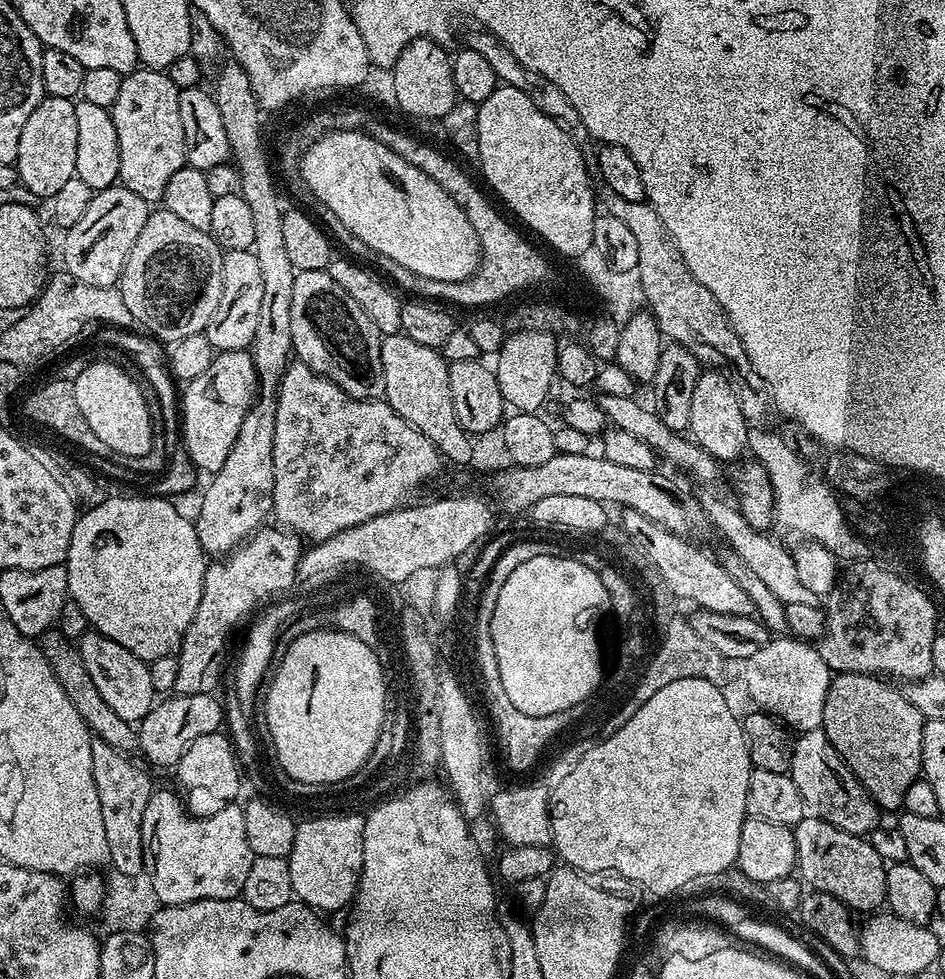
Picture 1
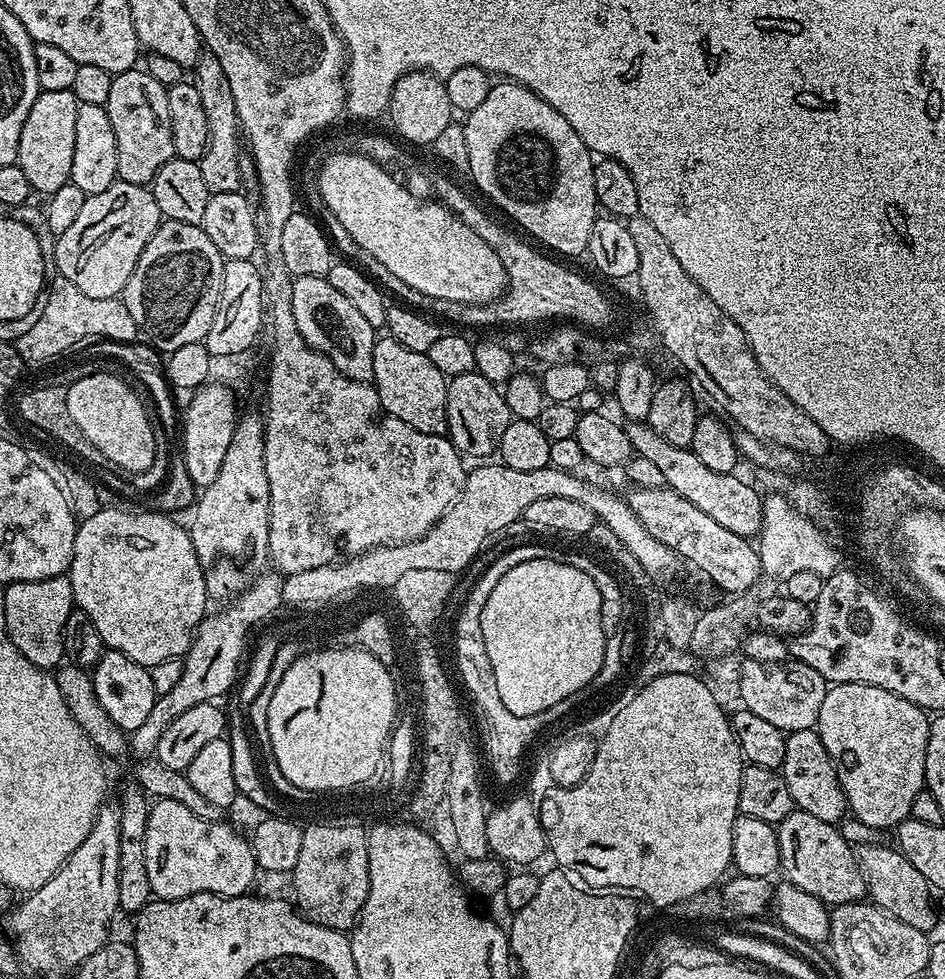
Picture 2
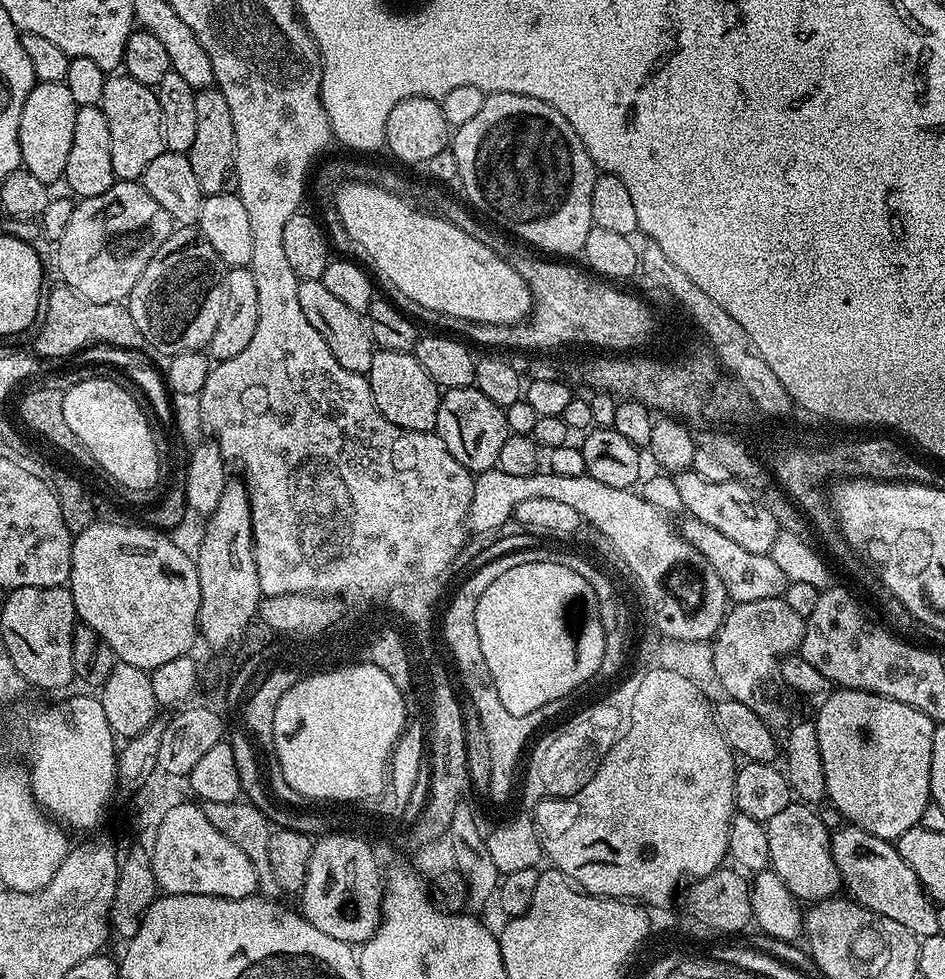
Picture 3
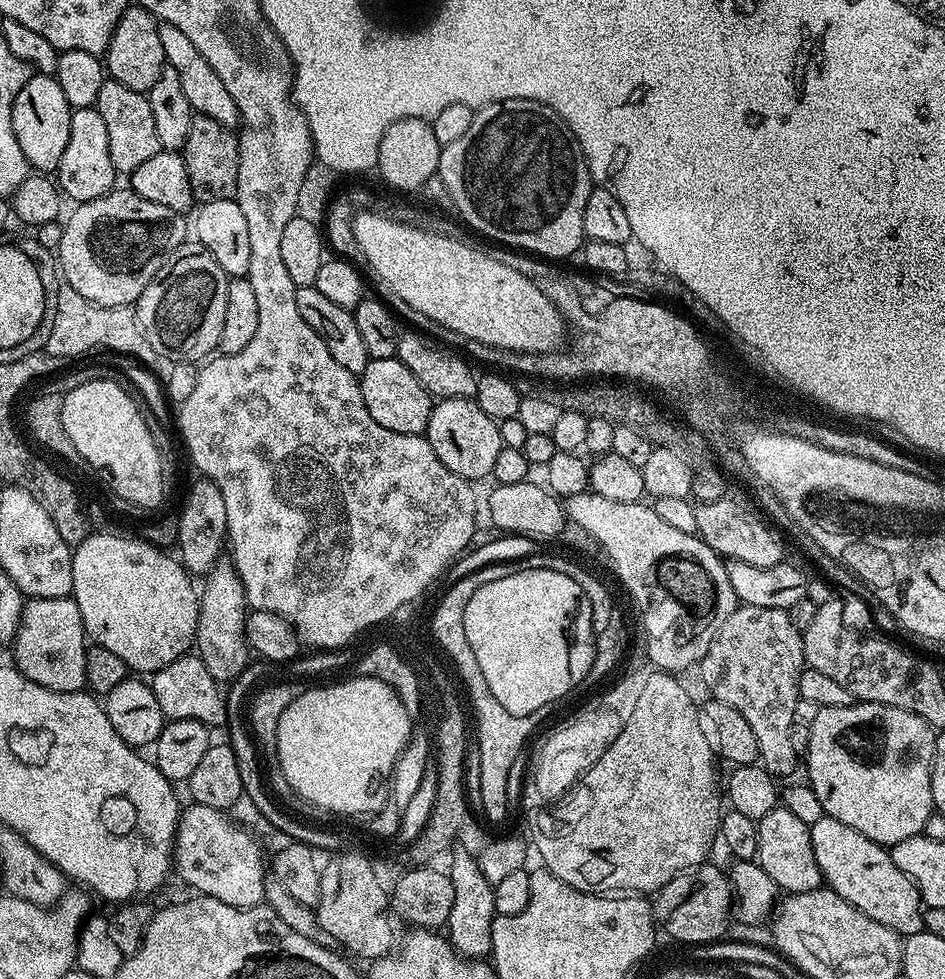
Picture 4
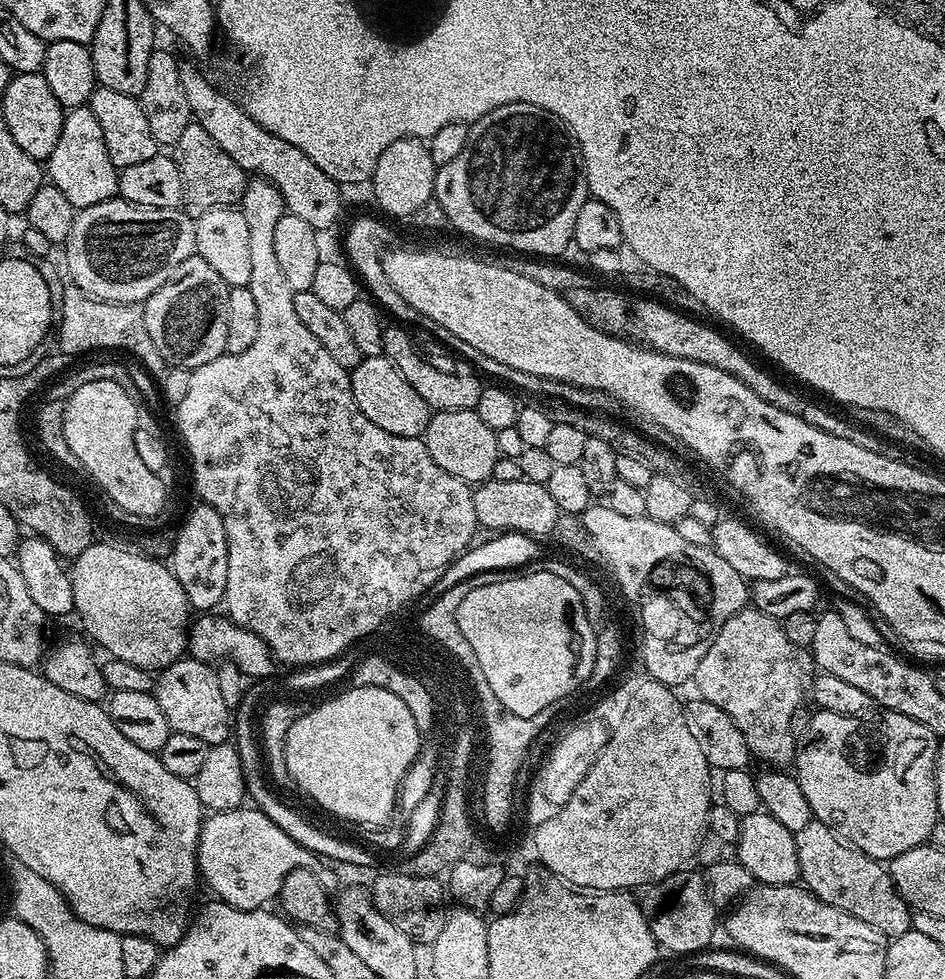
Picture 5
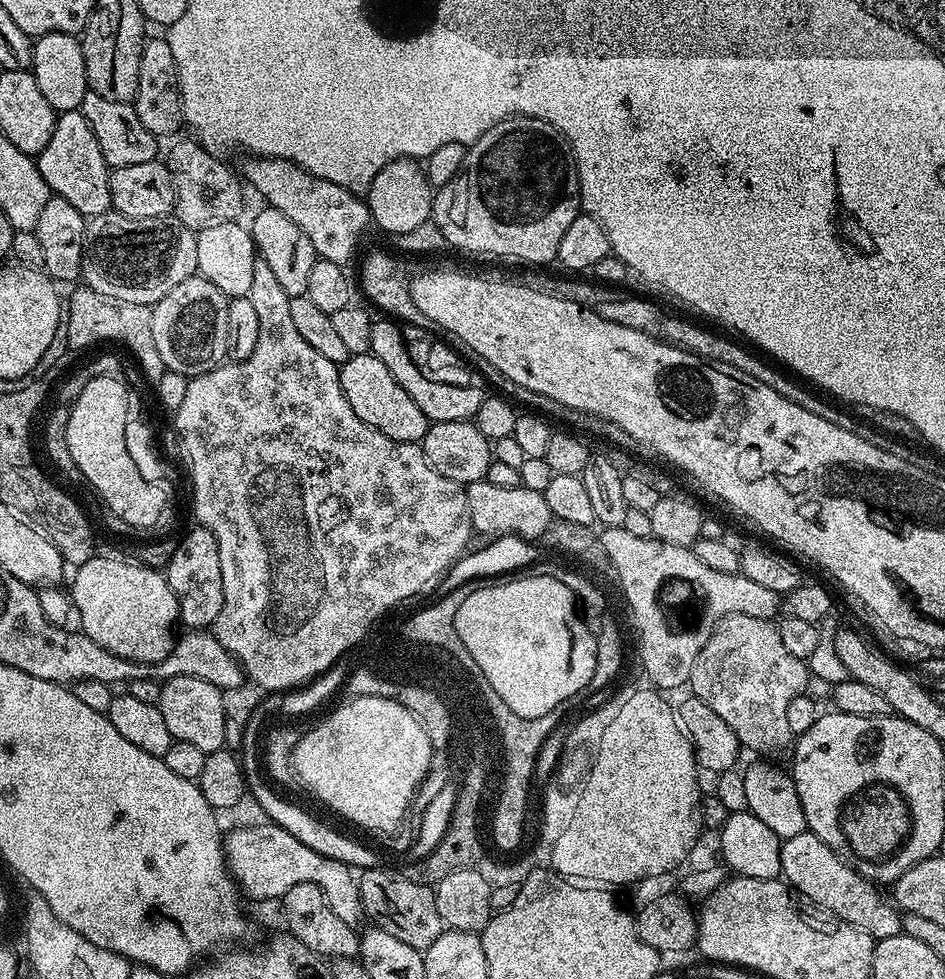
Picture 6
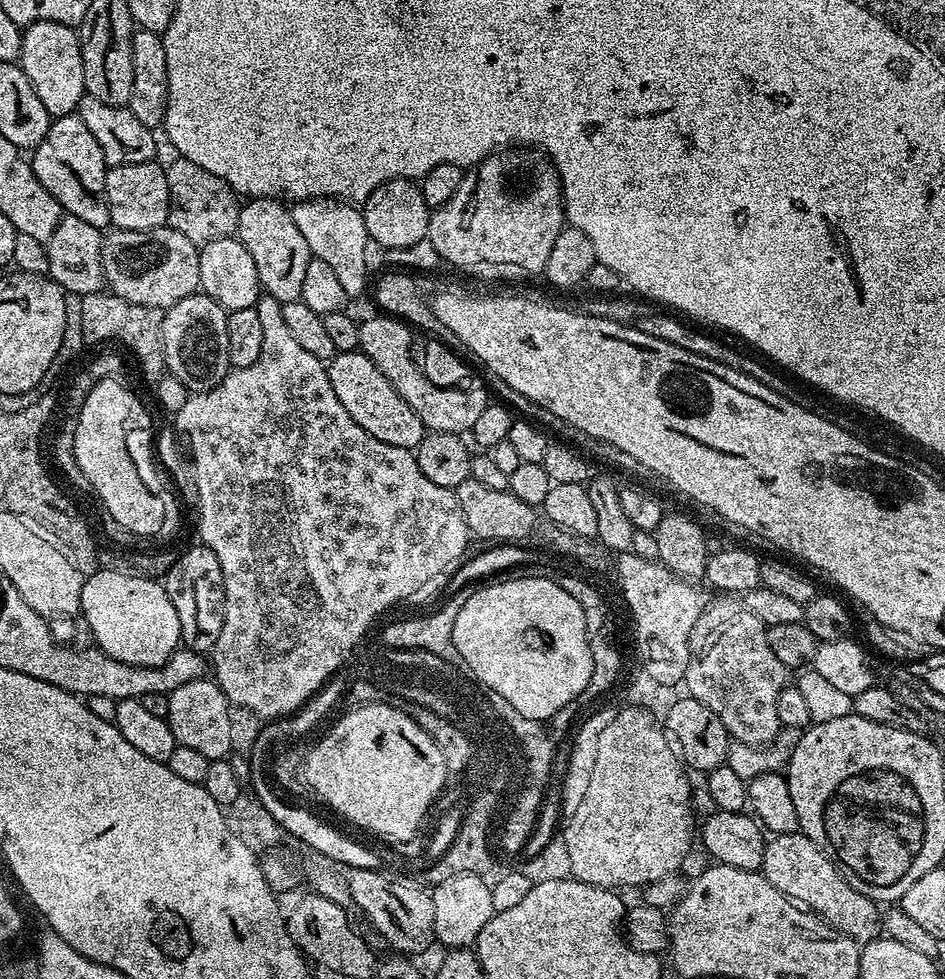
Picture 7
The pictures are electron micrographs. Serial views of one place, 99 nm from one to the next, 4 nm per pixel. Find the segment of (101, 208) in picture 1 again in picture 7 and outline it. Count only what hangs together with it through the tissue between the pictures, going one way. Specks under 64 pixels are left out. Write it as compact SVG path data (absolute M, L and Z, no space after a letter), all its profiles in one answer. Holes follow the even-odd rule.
M167 226L145 232L117 228L103 237L107 287L112 295L147 308L166 310L174 302L193 296L200 286L199 257L197 244L190 242L186 234L178 234L178 230Z

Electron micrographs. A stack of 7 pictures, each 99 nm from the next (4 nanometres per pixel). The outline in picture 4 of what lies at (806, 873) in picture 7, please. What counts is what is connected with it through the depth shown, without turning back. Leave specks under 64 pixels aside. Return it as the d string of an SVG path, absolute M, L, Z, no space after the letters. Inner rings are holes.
M825 815L811 824L810 842L814 846L814 859L818 862L818 870L823 883L831 888L834 894L838 894L838 898L862 910L866 918L874 918L874 922L882 922L882 926L890 926L890 930L897 932L901 938L925 931L925 909L920 903L918 886L914 886L914 882L906 878L906 874L898 870L898 866L894 866L892 853L885 845L866 838L866 834L858 834L858 830L846 826L846 822L838 822L838 818L830 818Z

